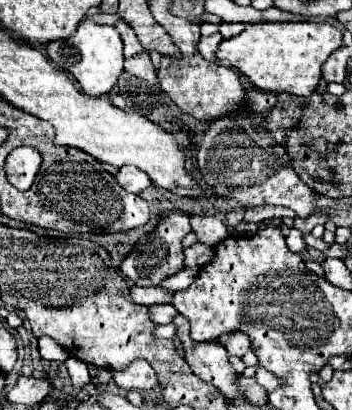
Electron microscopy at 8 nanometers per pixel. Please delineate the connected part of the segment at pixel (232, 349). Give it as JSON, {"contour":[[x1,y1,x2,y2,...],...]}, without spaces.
{"contour":[[237,333,237,335,229,335,229,339,227,339,227,343,225,343,225,349,227,349,229,355,243,357,243,355,251,349,251,343,249,343,247,335]]}

